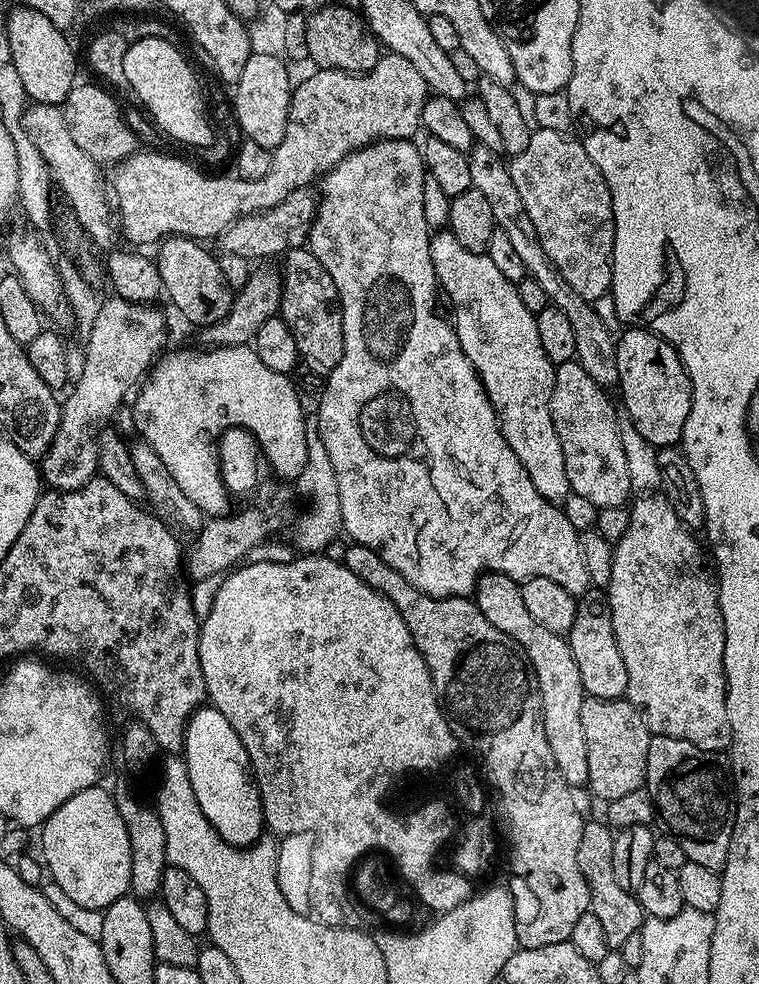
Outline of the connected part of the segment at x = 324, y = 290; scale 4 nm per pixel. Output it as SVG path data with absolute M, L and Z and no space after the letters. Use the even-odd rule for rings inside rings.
M307 246L292 248L283 257L282 283L280 286L280 310L278 315L294 334L294 342L298 342L300 364L308 367L314 375L327 378L342 362L344 353L344 331L342 330L342 314L340 313L340 295L334 286L334 278L314 258Z

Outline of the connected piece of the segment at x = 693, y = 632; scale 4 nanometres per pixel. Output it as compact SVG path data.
M640 494L631 501L628 513L630 514L630 526L626 526L626 534L612 549L614 566L610 570L610 582L606 589L608 605L610 606L610 618L614 622L614 638L618 642L618 650L622 650L622 662L626 662L626 678L628 679L627 699L631 700L640 713L649 732L653 736L669 736L690 742L707 752L723 753L731 749L732 731L730 730L730 718L726 710L726 678L724 677L724 647L726 646L726 634L722 622L722 610L720 609L720 586L718 577L711 567L704 565L706 552L700 549L700 544L695 540L693 533L674 514L670 502L663 494Z

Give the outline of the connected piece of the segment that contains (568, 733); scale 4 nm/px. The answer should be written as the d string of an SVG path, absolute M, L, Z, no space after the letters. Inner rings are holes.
M483 572L476 579L474 603L478 606L478 610L482 610L482 618L486 618L486 622L490 622L490 626L502 630L502 634L514 638L514 642L518 642L518 646L522 646L522 650L532 666L532 673L536 675L538 682L540 717L542 718L542 726L546 730L546 742L550 742L550 754L554 754L554 766L558 766L558 774L562 774L562 778L573 790L580 790L580 787L583 789L587 785L590 774L590 762L586 758L586 734L582 731L582 702L586 693L582 686L582 674L578 674L578 665L574 662L574 654L570 654L567 639L546 630L546 626L541 626L530 615L530 609L522 599L520 584L506 574Z

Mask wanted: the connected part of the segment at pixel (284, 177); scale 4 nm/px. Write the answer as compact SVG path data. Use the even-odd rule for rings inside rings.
M388 52L387 54L381 55L377 64L368 72L343 72L342 70L334 70L333 68L322 68L313 71L313 73L313 76L306 77L301 84L299 81L292 89L290 110L288 111L288 129L280 145L271 149L272 161L270 162L270 170L266 170L266 174L262 178L258 178L257 180L242 180L232 174L229 174L229 176L207 176L206 173L199 172L194 165L187 164L186 161L179 160L176 156L167 156L164 152L143 152L143 150L133 152L132 155L115 165L114 172L116 172L116 177L113 180L111 177L110 188L114 193L115 203L118 205L118 228L122 233L123 239L125 236L132 243L129 245L132 246L144 246L140 244L152 243L152 245L155 245L157 242L170 236L187 236L193 240L208 242L211 236L212 239L219 237L220 233L225 232L240 216L249 216L255 212L265 212L268 208L278 206L278 202L282 202L282 198L286 198L286 194L290 194L299 188L309 187L313 183L311 181L312 179L315 181L317 178L323 177L324 173L330 171L338 162L342 162L351 152L355 152L357 148L364 148L366 145L377 140L412 140L415 137L415 132L421 131L422 110L424 103L430 97L430 89L427 82L422 78L422 74L418 74L417 68L406 58L402 58L393 52Z

